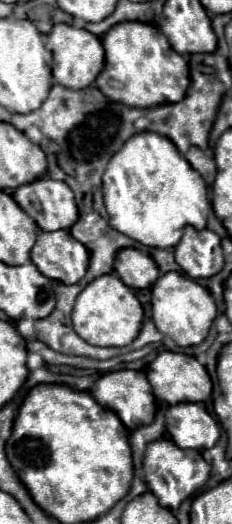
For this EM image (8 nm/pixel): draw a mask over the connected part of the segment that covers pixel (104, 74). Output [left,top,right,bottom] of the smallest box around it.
[95,21,189,109]

